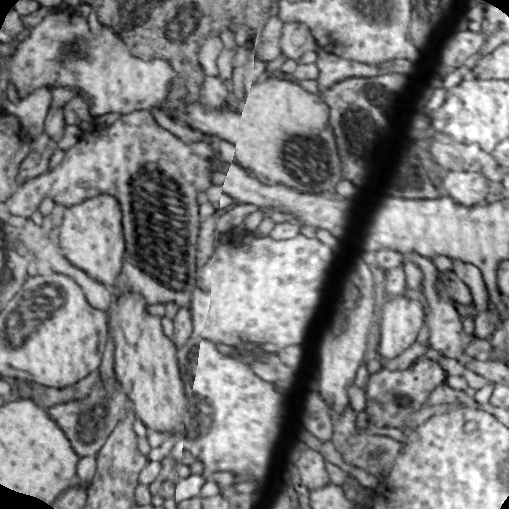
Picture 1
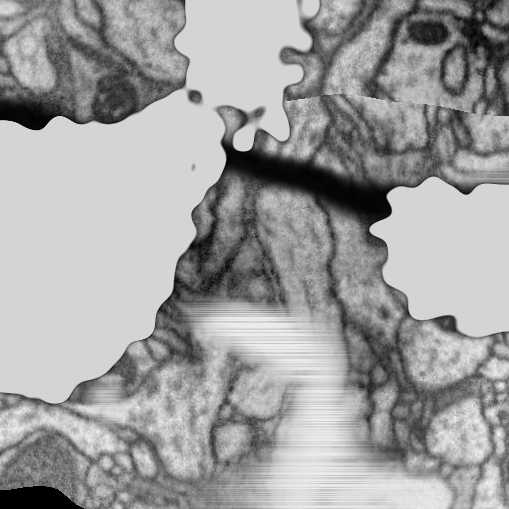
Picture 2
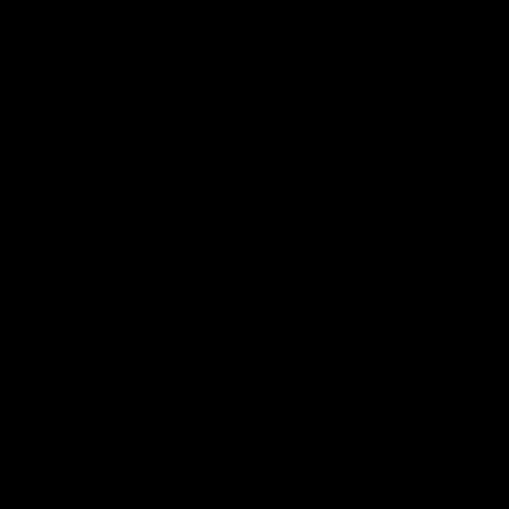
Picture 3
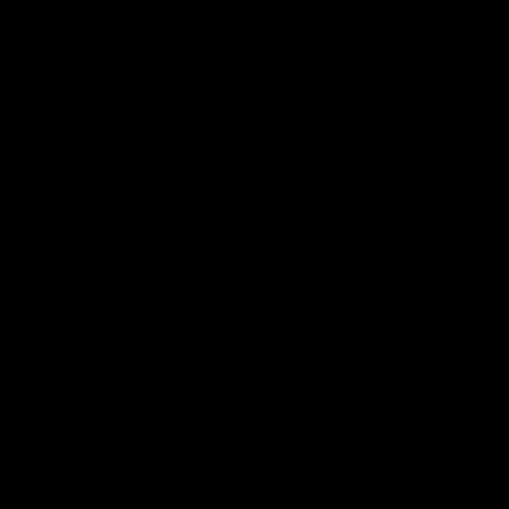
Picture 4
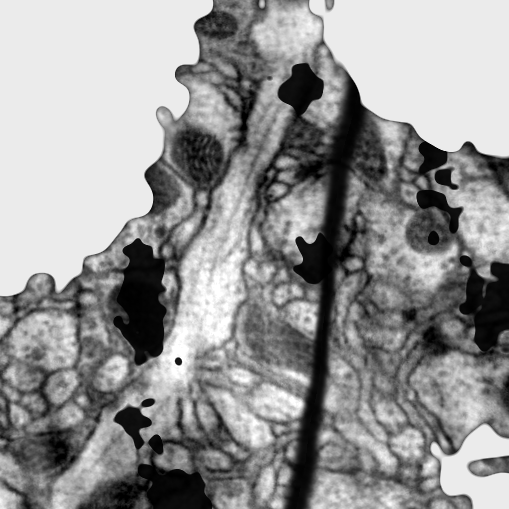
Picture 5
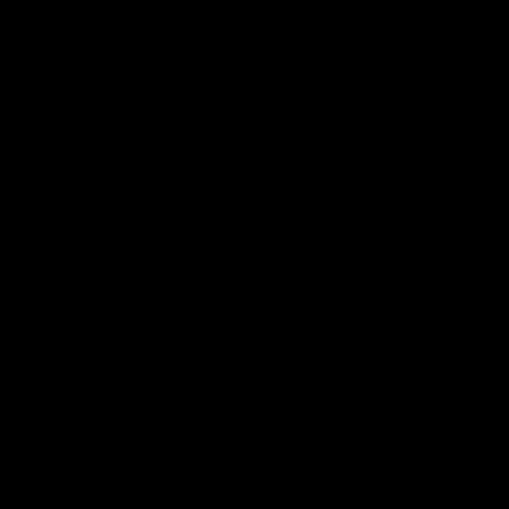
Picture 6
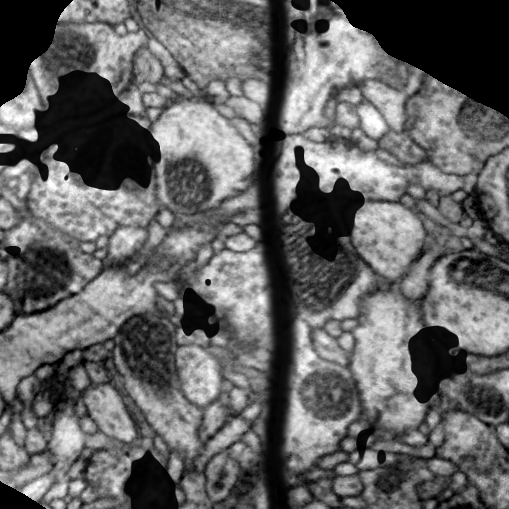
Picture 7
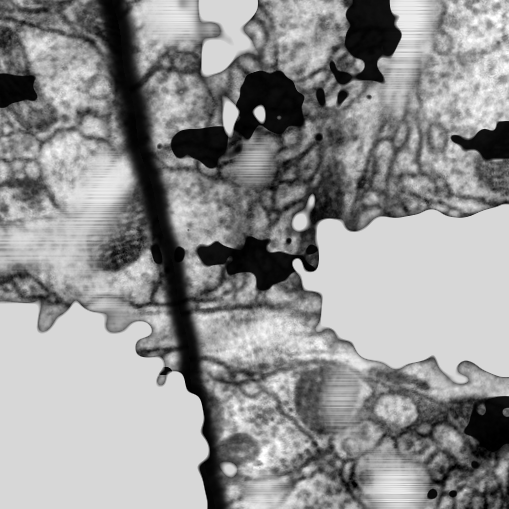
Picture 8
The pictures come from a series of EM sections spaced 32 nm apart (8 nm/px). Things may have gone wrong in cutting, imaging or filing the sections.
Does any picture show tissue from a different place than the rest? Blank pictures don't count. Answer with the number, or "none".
2

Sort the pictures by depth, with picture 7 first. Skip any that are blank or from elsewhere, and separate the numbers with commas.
7, 1, 5, 8

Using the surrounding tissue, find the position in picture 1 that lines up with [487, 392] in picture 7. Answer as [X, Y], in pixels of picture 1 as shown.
[86, 420]

